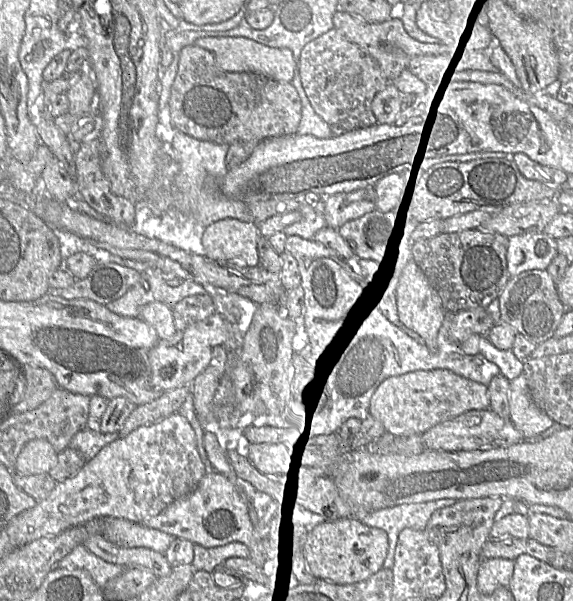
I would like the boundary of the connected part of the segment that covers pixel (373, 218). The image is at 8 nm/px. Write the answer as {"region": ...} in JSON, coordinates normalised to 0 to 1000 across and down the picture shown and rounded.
{"region":[[[658,348],[604,369],[588,383],[607,401],[623,428],[653,436],[661,436],[663,431],[691,431],[693,408],[702,408],[702,394],[689,389],[688,369],[675,354]]]}

